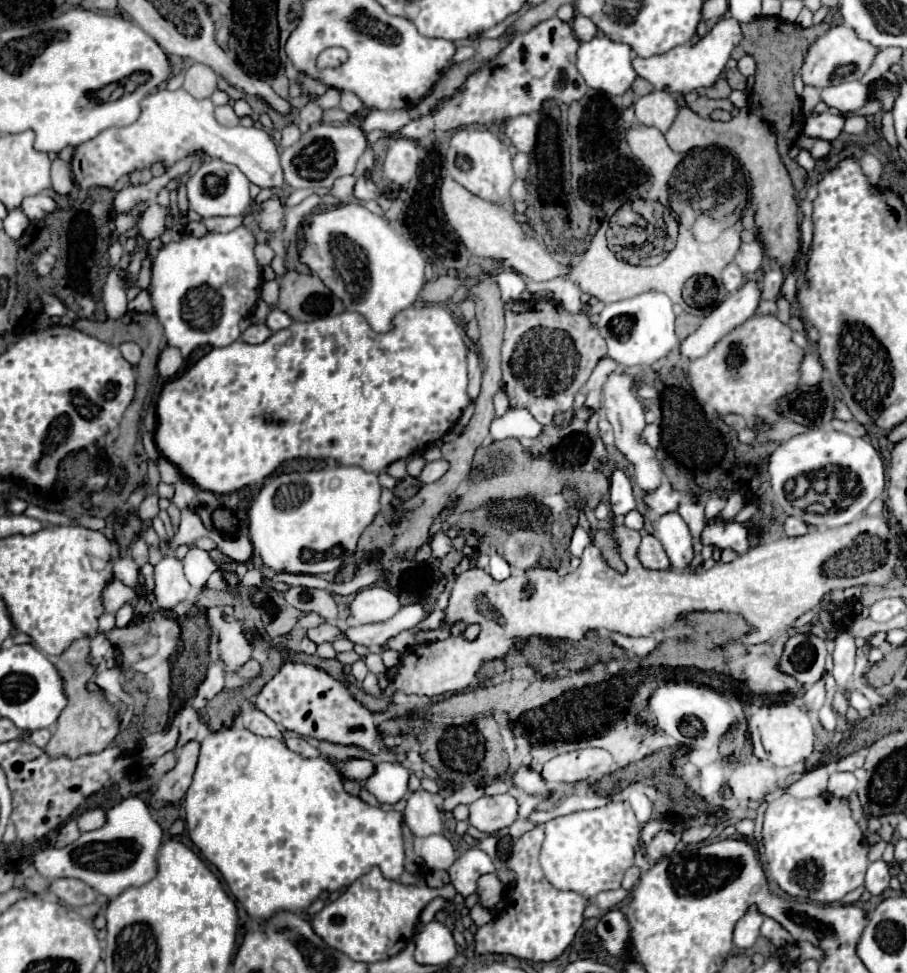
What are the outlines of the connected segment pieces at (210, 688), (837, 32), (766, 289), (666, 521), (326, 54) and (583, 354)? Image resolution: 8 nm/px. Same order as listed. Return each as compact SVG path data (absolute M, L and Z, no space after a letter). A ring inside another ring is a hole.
M212 661L210 667L208 667L208 673L206 673L206 679L202 681L202 685L198 687L196 695L191 698L190 702L196 709L204 711L206 707L206 701L216 697L220 691L226 689L226 675L224 675L224 669L220 665L220 661Z
M838 25L838 27L830 29L828 33L824 33L822 37L818 37L810 45L810 49L806 51L800 75L802 75L804 85L812 85L816 89L822 89L828 85L838 85L844 81L858 81L870 69L876 53L878 53L878 49L872 47L868 41L858 39L858 35L852 29Z
M772 269L762 279L762 299L778 299L782 287L784 273L780 269Z
M666 513L654 521L654 535L660 539L674 571L688 571L694 559L692 535L678 513Z
M330 47L330 49L326 49L326 51L320 53L318 67L320 69L324 69L324 67L338 67L344 61L346 61L346 51L340 49L340 47Z
M516 301L504 305L506 313L506 331L502 343L502 375L504 375L504 393L510 399L512 409L526 409L532 417L548 425L556 411L568 411L574 403L576 393L588 381L598 359L606 355L606 341L598 333L598 327L592 325L590 317L584 313L568 313L556 301L542 301L542 309L536 307L536 301Z

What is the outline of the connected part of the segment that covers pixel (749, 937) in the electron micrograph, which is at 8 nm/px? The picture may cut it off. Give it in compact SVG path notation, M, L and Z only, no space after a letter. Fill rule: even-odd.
M754 905L744 913L744 917L736 923L734 929L734 945L740 949L750 949L758 935L760 935L760 925L764 921L764 915L758 913L758 909L754 909Z

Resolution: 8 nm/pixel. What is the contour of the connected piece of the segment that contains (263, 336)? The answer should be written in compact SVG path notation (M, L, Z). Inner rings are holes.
M256 323L256 325L250 325L250 327L242 333L242 341L246 341L246 343L262 343L262 341L266 341L270 335L272 335L272 331L270 331L264 323Z

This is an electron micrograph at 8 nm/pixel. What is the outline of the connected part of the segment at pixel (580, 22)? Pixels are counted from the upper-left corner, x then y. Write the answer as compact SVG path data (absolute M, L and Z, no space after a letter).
M576 15L574 17L572 29L574 29L574 33L576 33L576 37L580 41L590 41L592 37L598 35L598 27L588 17L582 17L582 15Z

